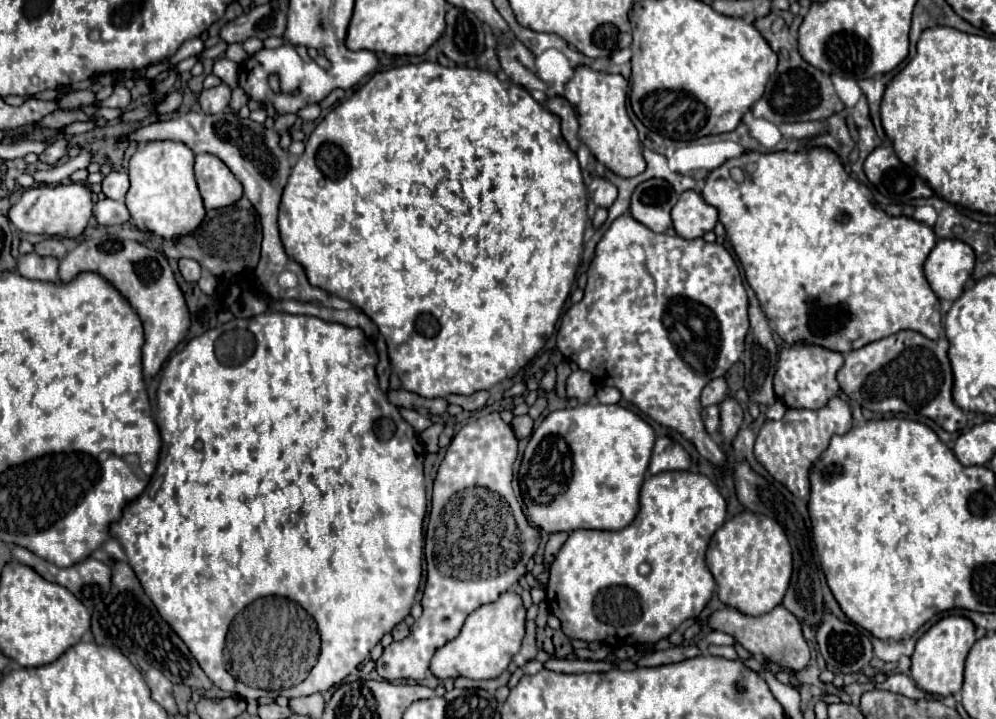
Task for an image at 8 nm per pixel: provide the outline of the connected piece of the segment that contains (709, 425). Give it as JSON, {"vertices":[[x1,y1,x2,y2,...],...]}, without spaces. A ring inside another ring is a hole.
{"vertices":[[717,405,703,409,703,423,709,435,713,435,719,429,719,407]]}

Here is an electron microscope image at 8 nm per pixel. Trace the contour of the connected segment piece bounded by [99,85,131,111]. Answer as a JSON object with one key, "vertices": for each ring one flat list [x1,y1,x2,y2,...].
{"vertices":[[115,85,113,95,111,95,109,99,101,101,99,107,117,107,117,109,125,111,125,109,129,107,129,103,131,103,131,93,129,93,129,89,125,89,123,85]]}

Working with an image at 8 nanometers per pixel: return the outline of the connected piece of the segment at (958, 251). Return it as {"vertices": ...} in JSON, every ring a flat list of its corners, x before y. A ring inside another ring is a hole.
{"vertices":[[939,239,925,261,925,277,939,299,955,301,975,265,973,249,957,239]]}

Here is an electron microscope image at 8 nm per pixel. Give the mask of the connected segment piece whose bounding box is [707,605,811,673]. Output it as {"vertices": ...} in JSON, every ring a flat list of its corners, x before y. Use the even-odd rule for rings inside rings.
{"vertices":[[777,605,773,611,759,615,759,617,749,617,749,615,739,613,737,609,725,607,721,611,711,613,707,617,707,625,715,631,721,631,721,633,735,637,735,641,741,643,751,655,763,655,769,661,781,665,783,669,791,669,797,673,809,665,811,651,809,651,809,645,801,633,801,623,783,605]]}

